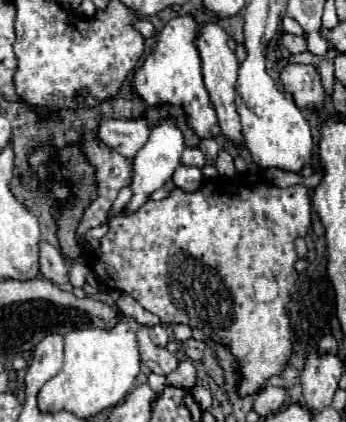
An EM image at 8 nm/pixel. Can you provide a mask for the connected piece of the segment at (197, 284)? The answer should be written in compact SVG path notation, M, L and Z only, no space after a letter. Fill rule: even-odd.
M210 179L206 181L196 193L184 193L182 189L174 189L166 199L162 201L146 201L134 215L114 215L110 221L108 221L110 229L106 233L106 237L100 241L100 247L92 253L92 269L98 277L98 281L112 289L112 291L124 291L128 293L130 297L134 297L146 311L158 315L164 323L172 325L172 323L186 323L190 325L192 329L202 329L208 339L212 339L214 343L220 343L224 345L236 359L238 359L238 369L240 369L240 385L238 385L238 395L240 397L246 397L246 395L254 395L258 393L262 387L266 387L268 379L274 377L274 375L280 375L282 369L286 367L290 355L292 355L292 329L290 329L290 319L288 319L288 309L286 305L290 303L290 289L298 277L296 269L294 269L294 263L298 259L296 255L296 249L294 249L294 239L296 237L304 237L310 229L310 197L308 197L308 189L304 185L294 185L294 187L286 187L286 189L278 189L270 183L260 183L256 185L254 189L248 187L248 185L238 185L234 183L232 179ZM256 277L270 277L278 283L280 287L280 295L270 301L270 303L258 303L254 299L254 289L252 289L252 283Z

